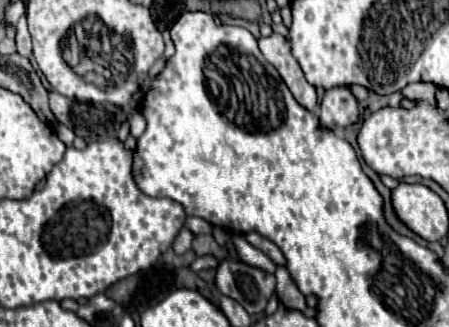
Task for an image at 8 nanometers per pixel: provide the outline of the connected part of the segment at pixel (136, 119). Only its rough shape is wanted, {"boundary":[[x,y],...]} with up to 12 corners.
{"boundary":[[139,109],[129,117],[131,135],[139,139],[145,131],[145,117]]}

